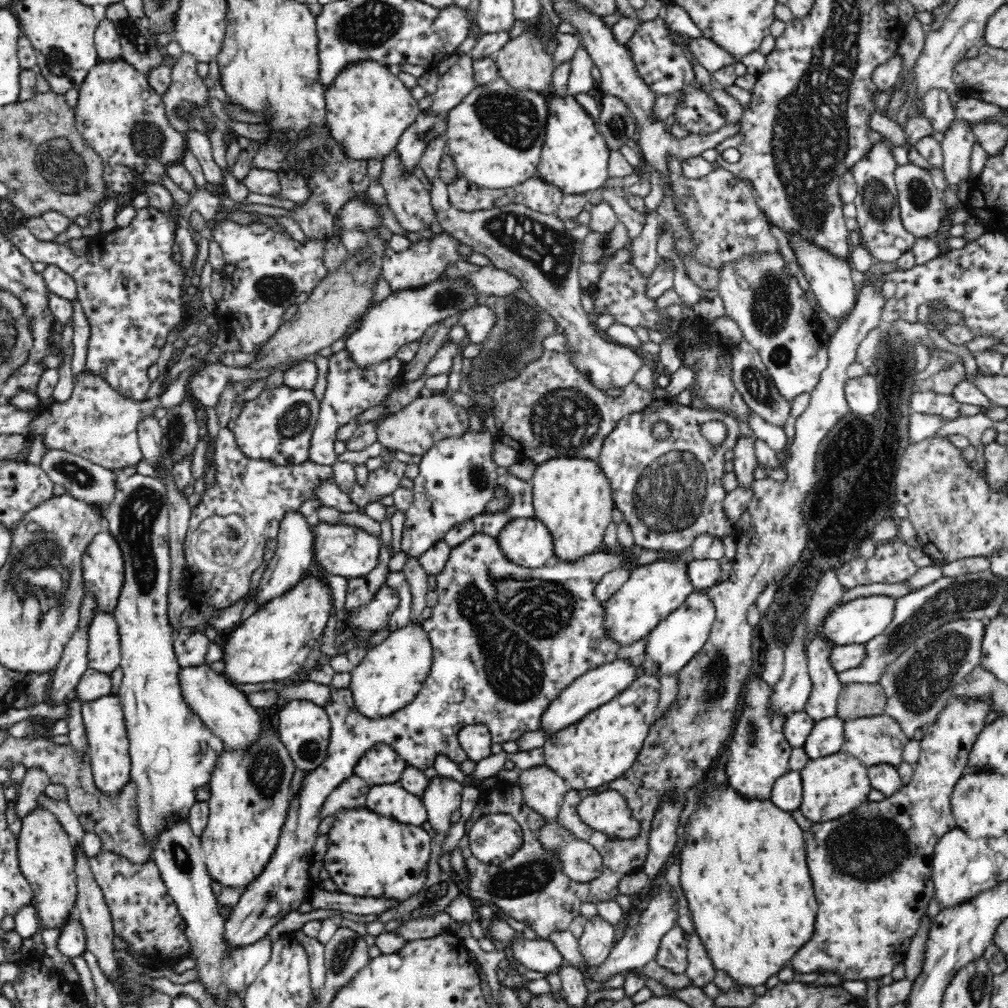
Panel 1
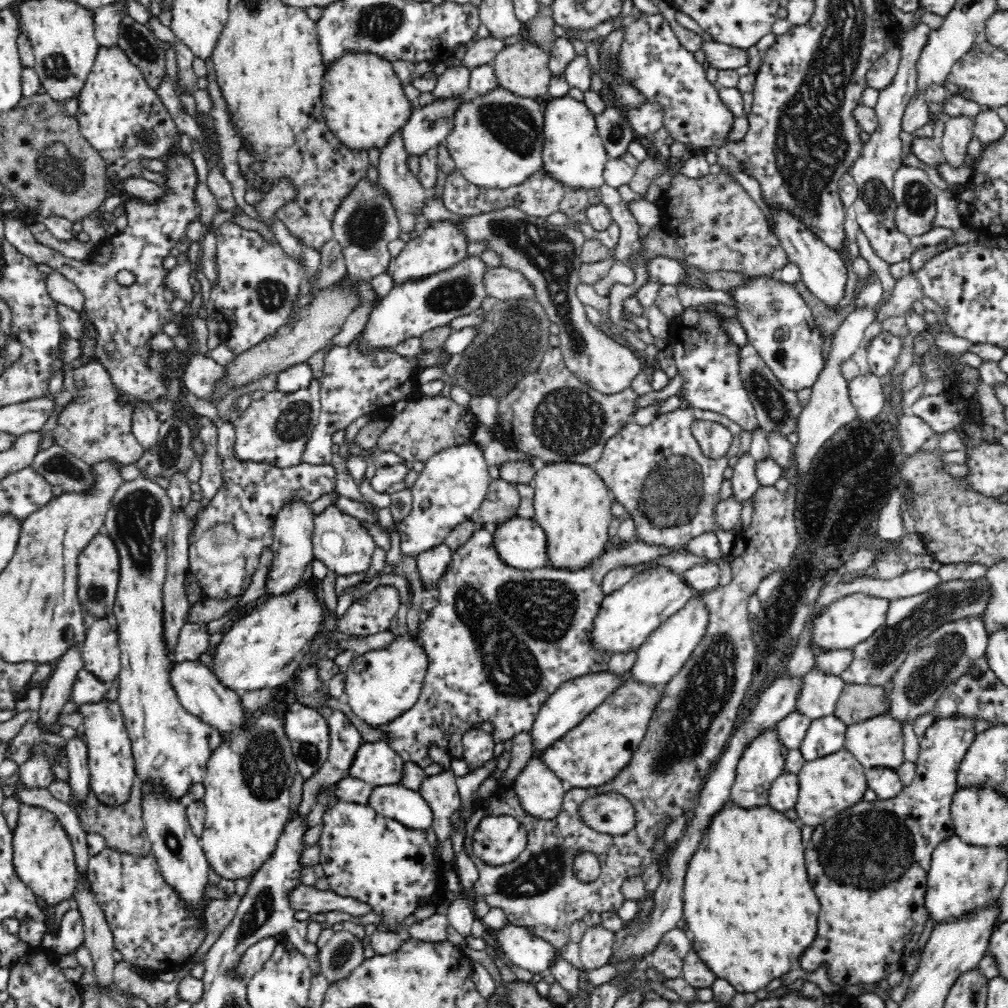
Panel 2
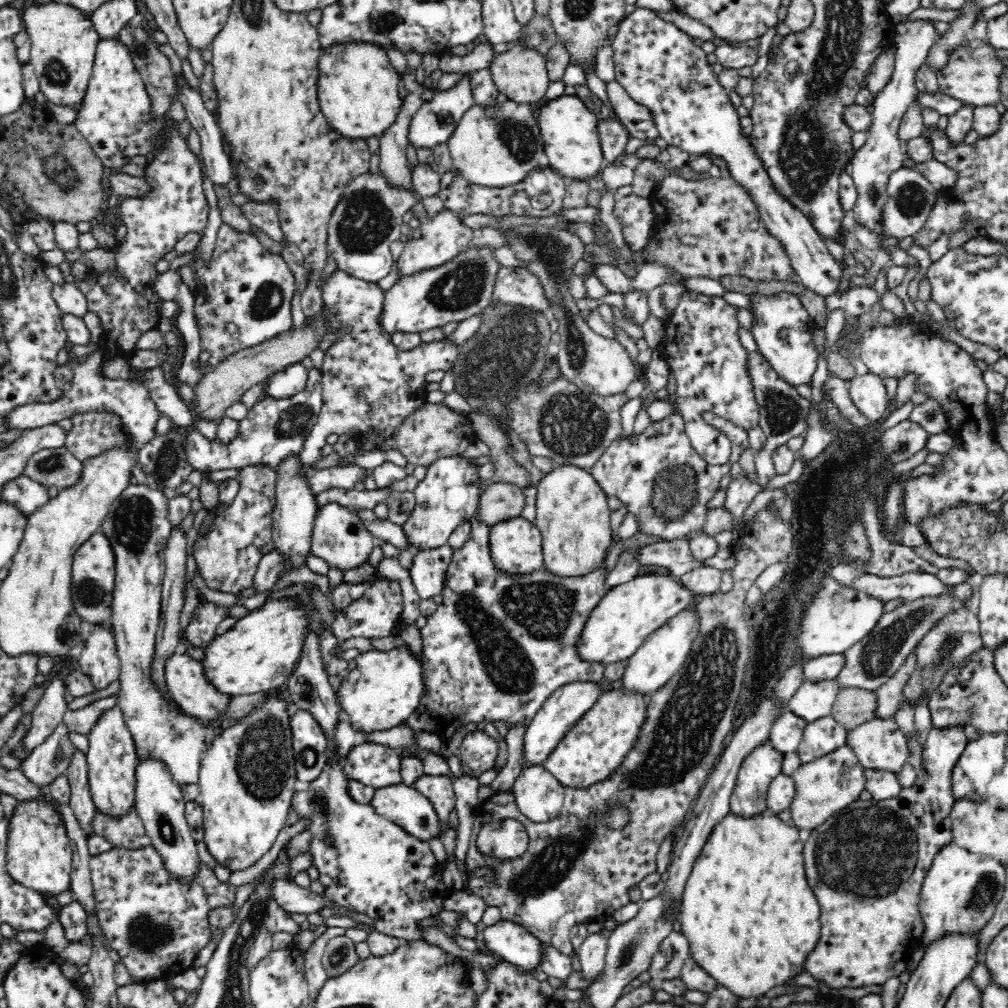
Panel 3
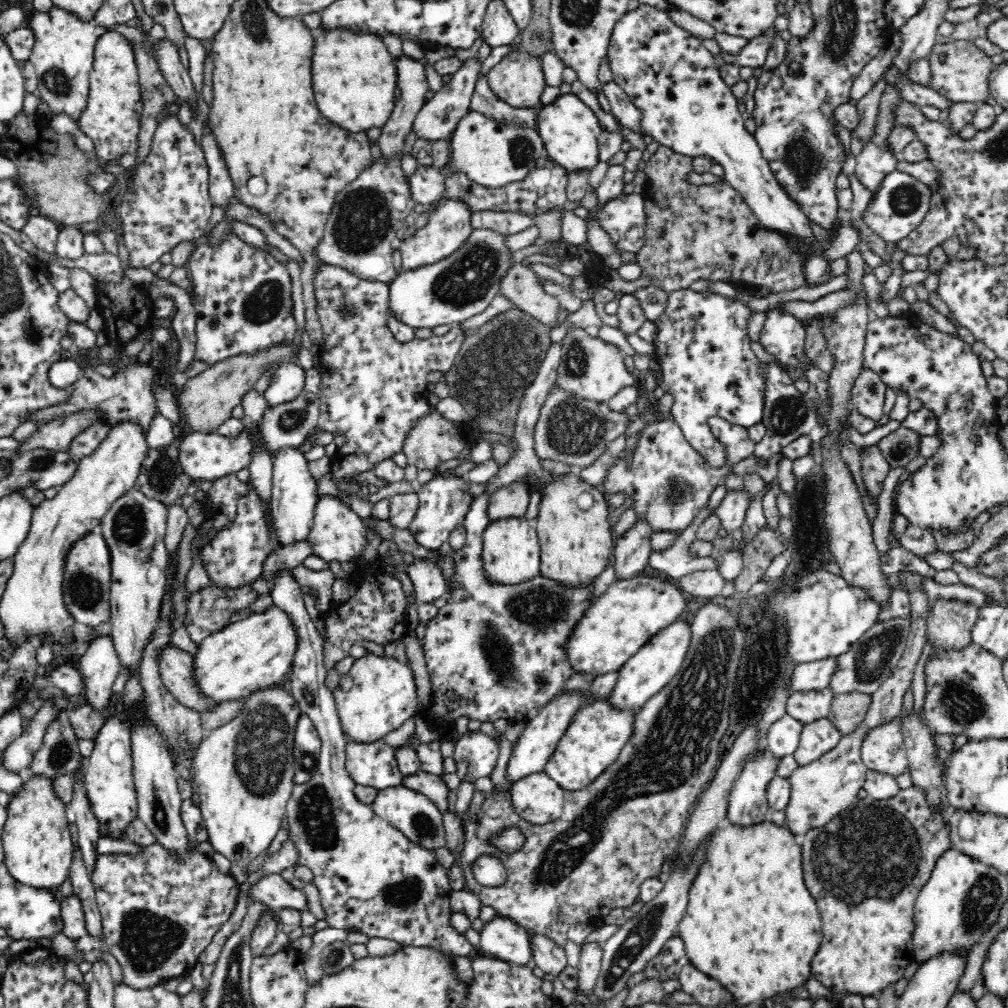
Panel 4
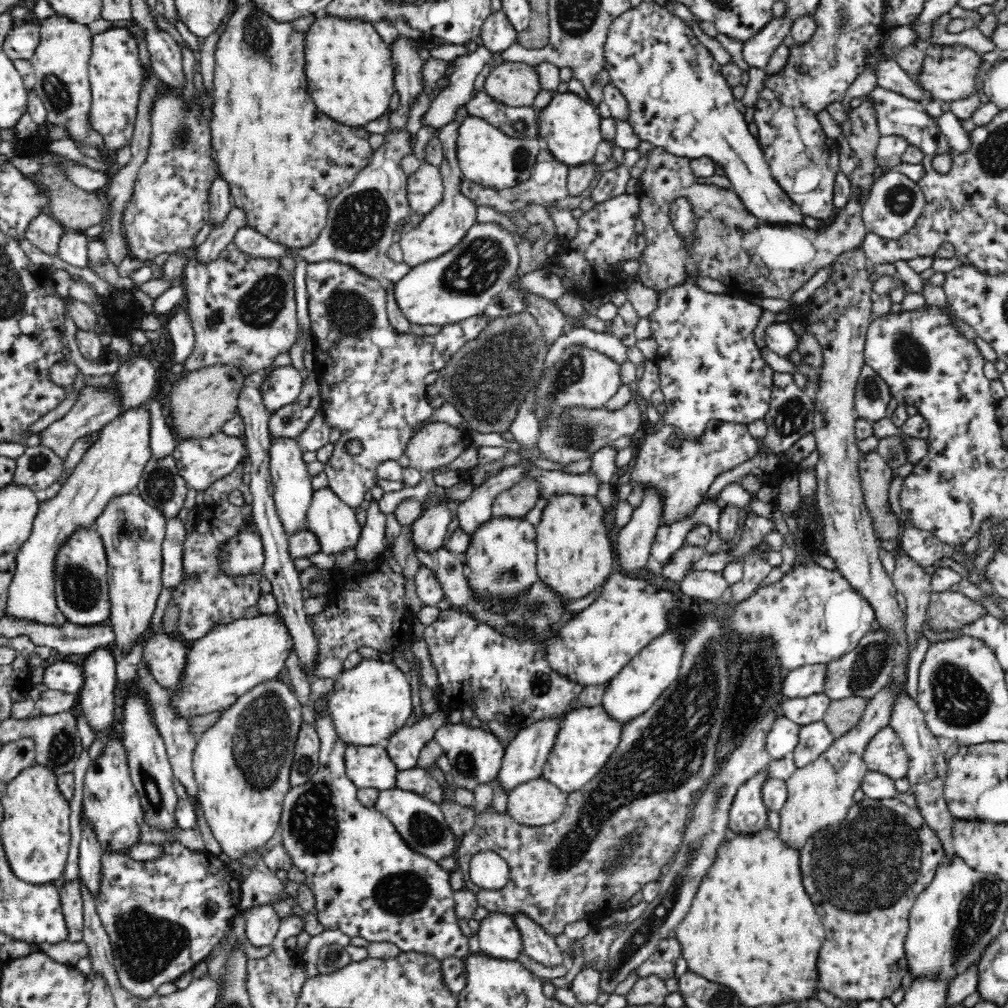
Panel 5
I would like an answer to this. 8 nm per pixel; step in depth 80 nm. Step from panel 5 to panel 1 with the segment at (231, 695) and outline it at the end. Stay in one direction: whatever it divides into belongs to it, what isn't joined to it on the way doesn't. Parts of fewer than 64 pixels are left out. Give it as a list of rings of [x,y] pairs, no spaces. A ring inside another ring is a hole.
[[[314,567],[282,596],[258,608],[238,628],[222,638],[221,660],[224,662],[225,678],[232,684],[288,682],[316,648],[332,610],[332,586]]]

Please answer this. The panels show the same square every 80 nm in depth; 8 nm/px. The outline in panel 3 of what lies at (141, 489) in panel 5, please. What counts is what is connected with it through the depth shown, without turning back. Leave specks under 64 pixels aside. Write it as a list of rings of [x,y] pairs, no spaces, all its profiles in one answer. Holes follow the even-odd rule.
[[[172,421],[166,432],[156,435],[154,440],[141,446],[132,470],[132,475],[136,478],[137,483],[162,490],[169,487],[180,487],[193,470],[187,455],[186,440],[187,432],[184,427]]]

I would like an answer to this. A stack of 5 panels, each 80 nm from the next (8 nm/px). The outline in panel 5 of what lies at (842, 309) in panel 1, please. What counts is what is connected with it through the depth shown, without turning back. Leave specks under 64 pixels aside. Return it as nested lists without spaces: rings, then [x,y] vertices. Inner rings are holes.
[[[641,2],[624,14],[620,14],[609,28],[604,54],[604,66],[610,75],[610,82],[616,85],[628,99],[632,111],[632,118],[628,122],[640,140],[662,147],[676,156],[712,159],[714,163],[724,168],[731,188],[760,223],[805,226],[802,209],[792,201],[772,176],[760,143],[750,133],[742,112],[734,107],[737,98],[733,95],[732,87],[721,74],[722,66],[698,41],[692,29],[674,15],[669,5]]]

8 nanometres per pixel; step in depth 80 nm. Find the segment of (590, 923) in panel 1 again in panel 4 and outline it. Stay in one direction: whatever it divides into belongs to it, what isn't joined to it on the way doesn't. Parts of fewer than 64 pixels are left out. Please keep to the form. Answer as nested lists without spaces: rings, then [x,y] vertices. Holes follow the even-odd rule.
[[[590,940],[579,950],[577,990],[588,996],[590,1002],[595,1002],[596,998],[591,994],[591,988],[596,984],[601,971],[603,958],[603,948],[596,940]]]

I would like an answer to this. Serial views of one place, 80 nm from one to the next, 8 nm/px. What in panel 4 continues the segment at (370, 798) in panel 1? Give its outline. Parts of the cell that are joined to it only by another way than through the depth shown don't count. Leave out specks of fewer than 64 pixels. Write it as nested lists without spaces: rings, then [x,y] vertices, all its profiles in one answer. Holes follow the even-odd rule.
[[[404,785],[394,786],[378,791],[371,806],[377,816],[400,829],[400,832],[403,832],[414,843],[424,845],[432,851],[444,846],[446,841],[442,813],[426,795]]]

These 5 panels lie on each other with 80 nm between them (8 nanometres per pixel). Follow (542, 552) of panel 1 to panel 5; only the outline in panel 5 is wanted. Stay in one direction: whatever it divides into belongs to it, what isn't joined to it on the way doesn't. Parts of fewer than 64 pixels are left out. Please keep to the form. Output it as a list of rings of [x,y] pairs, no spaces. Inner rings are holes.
[[[496,517],[476,530],[469,548],[465,551],[468,561],[469,587],[473,592],[486,596],[511,597],[539,579],[537,562],[536,527],[525,517]]]

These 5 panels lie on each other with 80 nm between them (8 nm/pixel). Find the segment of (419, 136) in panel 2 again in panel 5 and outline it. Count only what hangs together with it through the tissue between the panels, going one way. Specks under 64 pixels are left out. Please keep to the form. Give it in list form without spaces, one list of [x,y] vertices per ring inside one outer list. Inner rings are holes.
[[[486,45],[455,60],[456,68],[450,74],[447,85],[439,89],[436,98],[430,101],[426,112],[420,117],[421,126],[430,128],[435,136],[450,126],[460,110],[465,108],[474,92],[474,82],[487,63],[492,61],[493,52]]]

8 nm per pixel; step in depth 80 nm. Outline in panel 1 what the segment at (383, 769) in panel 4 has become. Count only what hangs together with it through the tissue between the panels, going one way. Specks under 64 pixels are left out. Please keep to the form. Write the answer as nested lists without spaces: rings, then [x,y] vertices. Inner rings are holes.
[[[381,743],[362,756],[355,775],[364,778],[371,786],[398,784],[408,766],[392,746]]]

